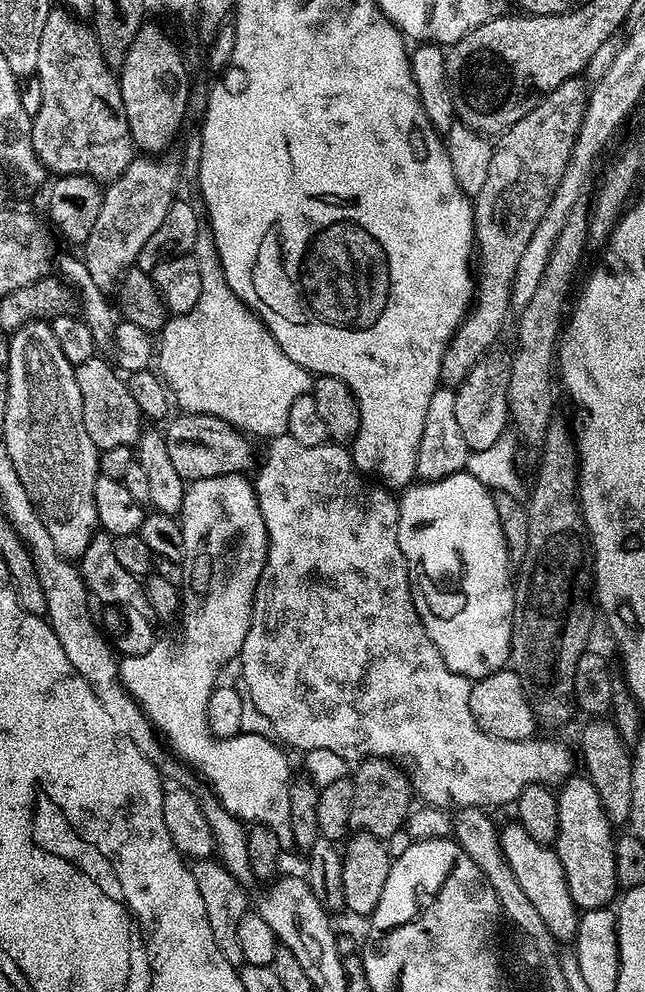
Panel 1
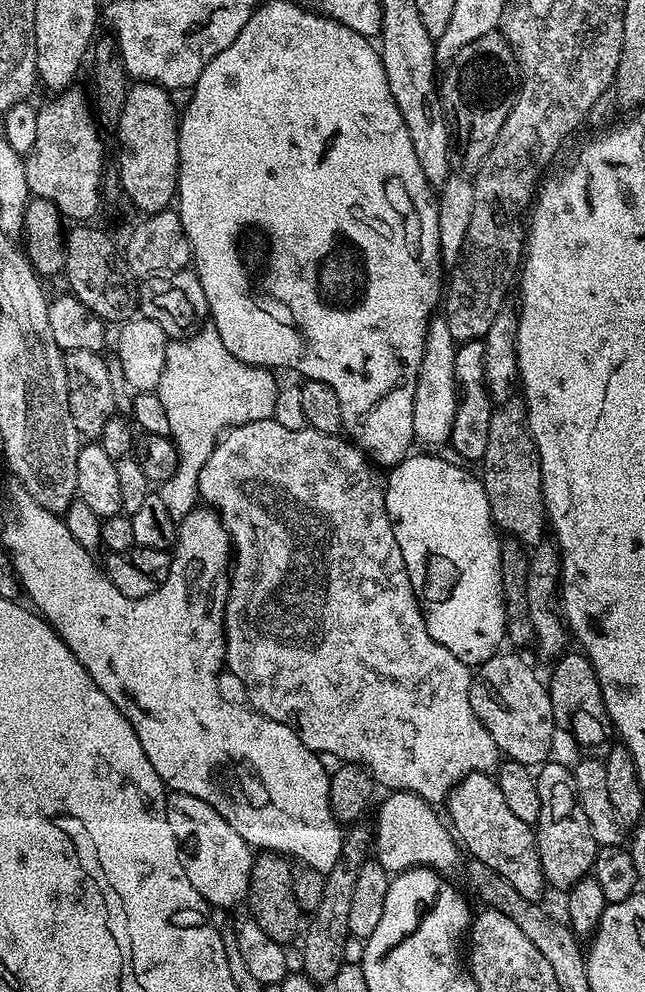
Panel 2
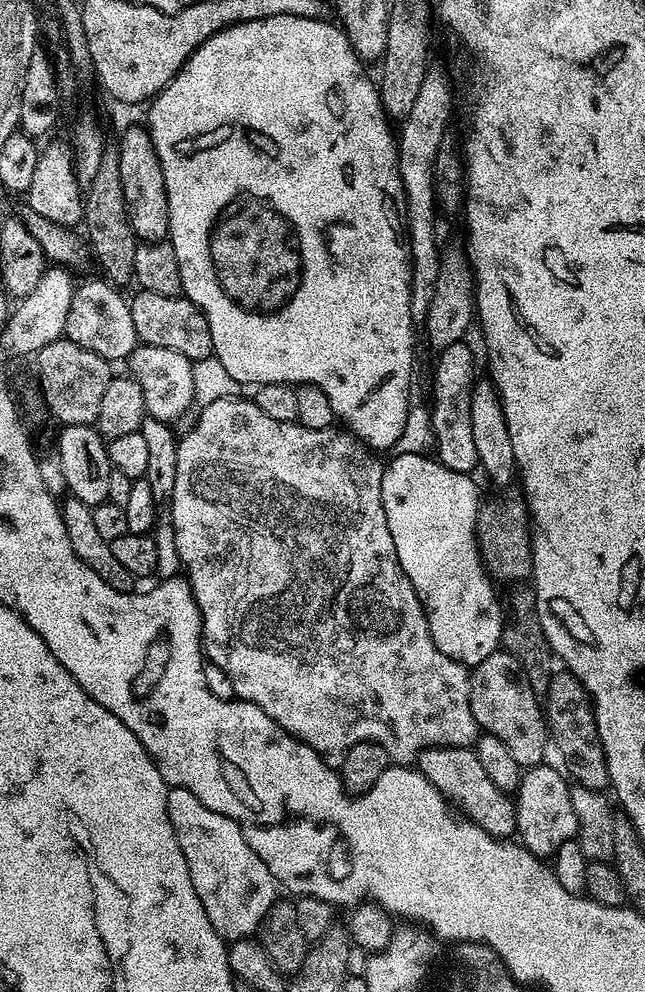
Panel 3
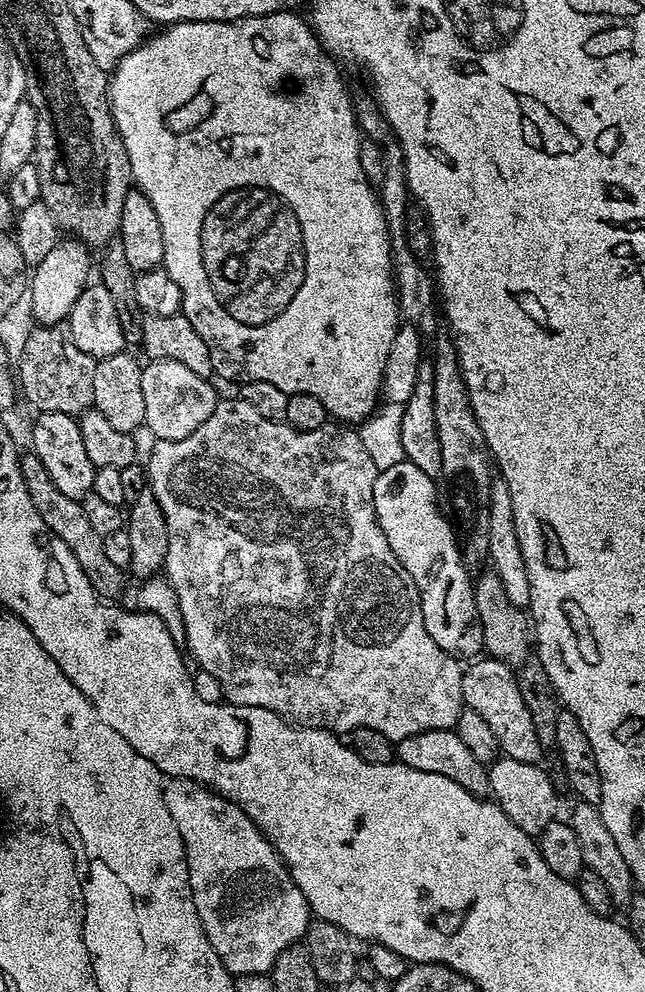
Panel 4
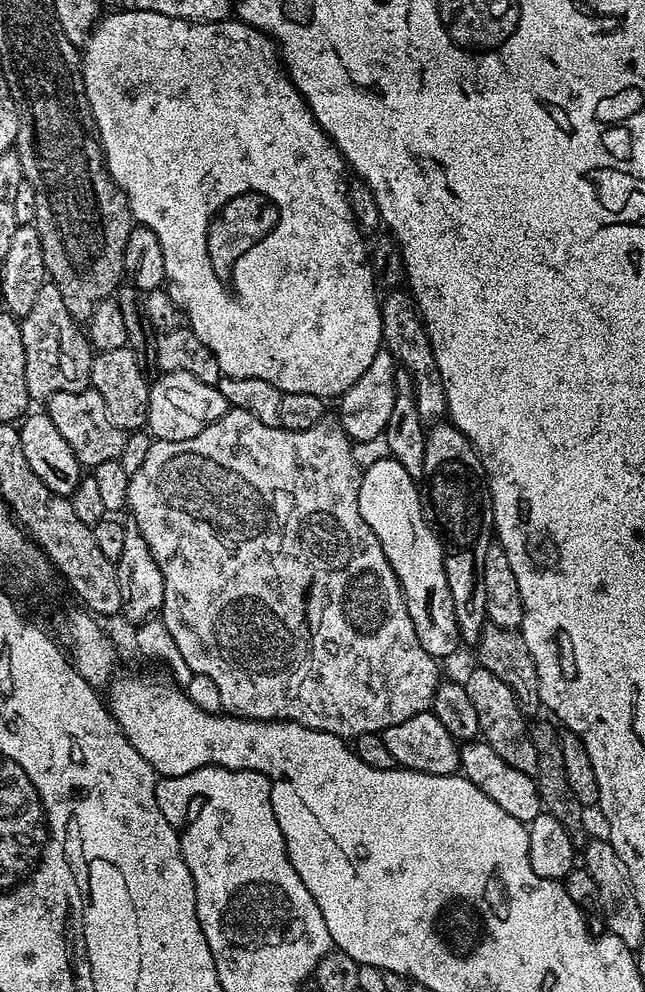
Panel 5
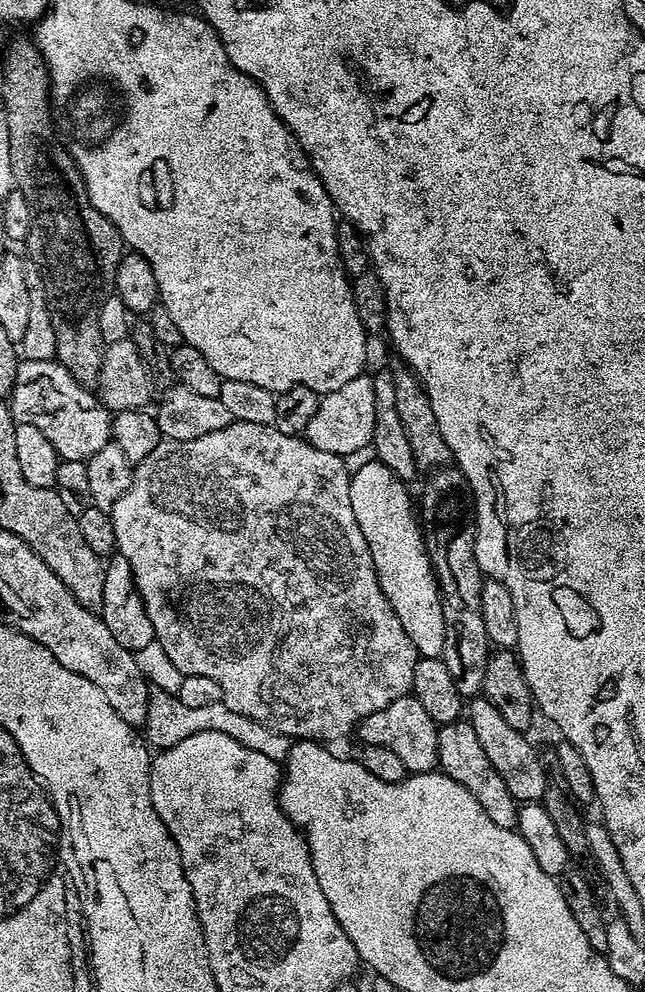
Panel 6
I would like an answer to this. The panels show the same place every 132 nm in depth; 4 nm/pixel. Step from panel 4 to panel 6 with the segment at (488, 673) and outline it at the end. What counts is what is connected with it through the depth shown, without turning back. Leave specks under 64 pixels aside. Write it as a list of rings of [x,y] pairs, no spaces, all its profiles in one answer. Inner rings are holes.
[[[481,694],[469,699],[466,704],[466,723],[478,734],[478,746],[482,746],[486,758],[490,758],[490,766],[498,770],[502,782],[506,782],[506,790],[518,802],[540,802],[543,801],[544,791],[550,786],[550,780],[544,773],[544,764],[536,753],[536,748],[527,739],[525,733],[514,730],[506,718],[502,718],[502,710],[494,706],[487,696]]]

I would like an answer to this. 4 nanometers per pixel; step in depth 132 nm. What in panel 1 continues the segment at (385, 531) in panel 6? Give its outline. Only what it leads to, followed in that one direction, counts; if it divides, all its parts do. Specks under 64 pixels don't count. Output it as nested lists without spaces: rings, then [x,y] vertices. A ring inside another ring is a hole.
[[[465,470],[450,474],[441,480],[413,483],[399,493],[398,503],[400,505],[398,546],[408,563],[408,579],[412,581],[412,601],[416,603],[420,621],[430,638],[430,642],[434,642],[434,646],[438,646],[438,654],[442,654],[442,662],[446,662],[446,666],[450,670],[454,670],[459,676],[468,677],[472,682],[501,671],[509,663],[512,650],[512,622],[516,615],[516,594],[514,591],[514,572],[513,569],[512,572],[508,569],[510,557],[506,550],[506,542],[502,538],[502,526],[498,526],[498,510],[494,510],[492,492],[485,484],[478,482],[475,474]]]

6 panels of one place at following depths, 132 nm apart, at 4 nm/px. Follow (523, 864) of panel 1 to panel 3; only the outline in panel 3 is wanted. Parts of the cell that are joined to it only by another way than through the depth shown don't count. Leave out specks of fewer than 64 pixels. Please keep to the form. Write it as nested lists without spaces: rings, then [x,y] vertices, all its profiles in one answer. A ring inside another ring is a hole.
[[[425,748],[418,757],[418,770],[467,819],[482,826],[482,830],[497,838],[508,838],[515,833],[516,805],[513,797],[490,782],[482,762],[478,762],[478,754],[472,748]]]

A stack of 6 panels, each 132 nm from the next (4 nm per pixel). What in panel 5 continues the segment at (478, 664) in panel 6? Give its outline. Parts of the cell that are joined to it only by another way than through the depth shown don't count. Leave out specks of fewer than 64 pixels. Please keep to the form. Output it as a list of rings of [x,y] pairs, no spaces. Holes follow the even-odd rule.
[[[450,422],[433,423],[427,429],[422,499],[428,523],[443,537],[446,582],[450,586],[450,598],[454,598],[460,639],[465,645],[474,646],[488,623],[482,566],[486,566],[486,550],[494,544],[492,495],[475,446]]]

